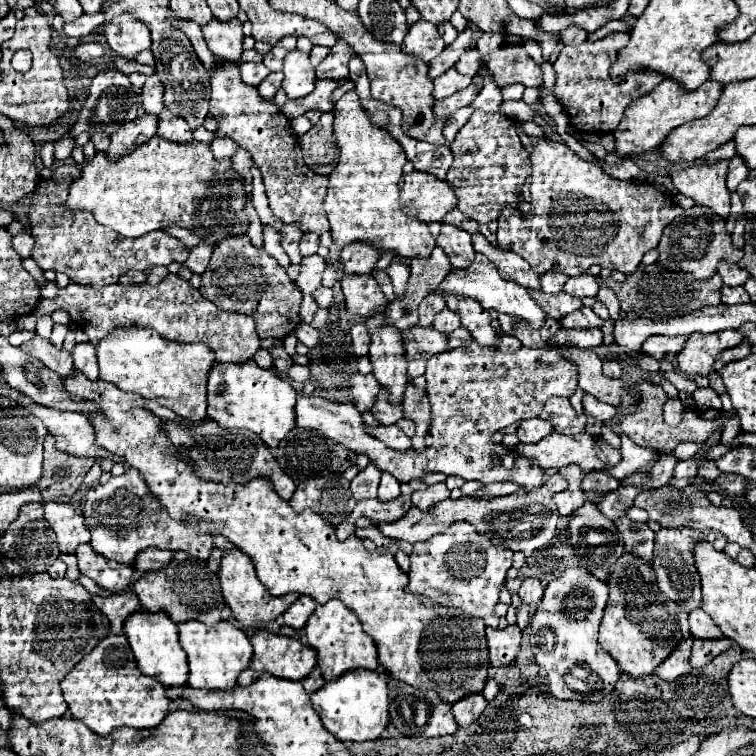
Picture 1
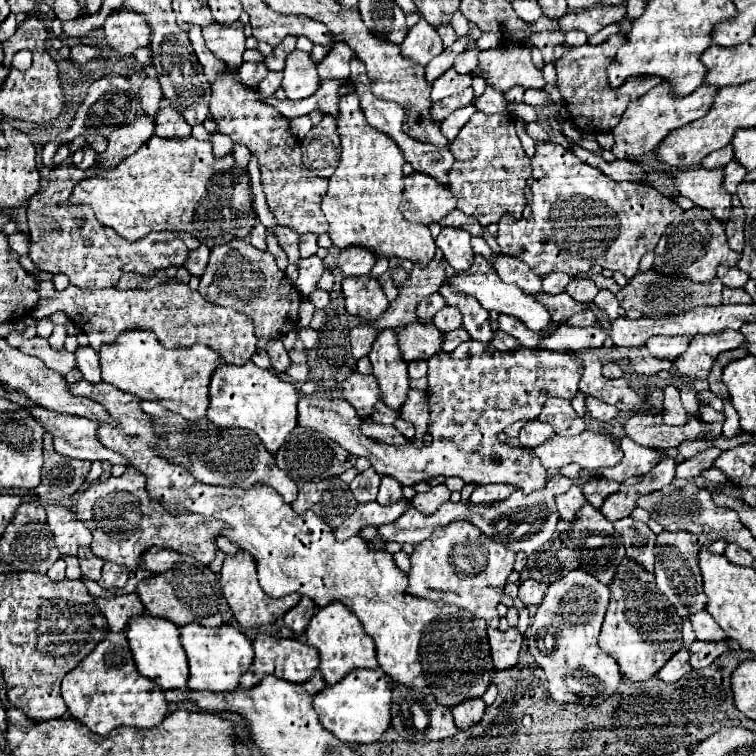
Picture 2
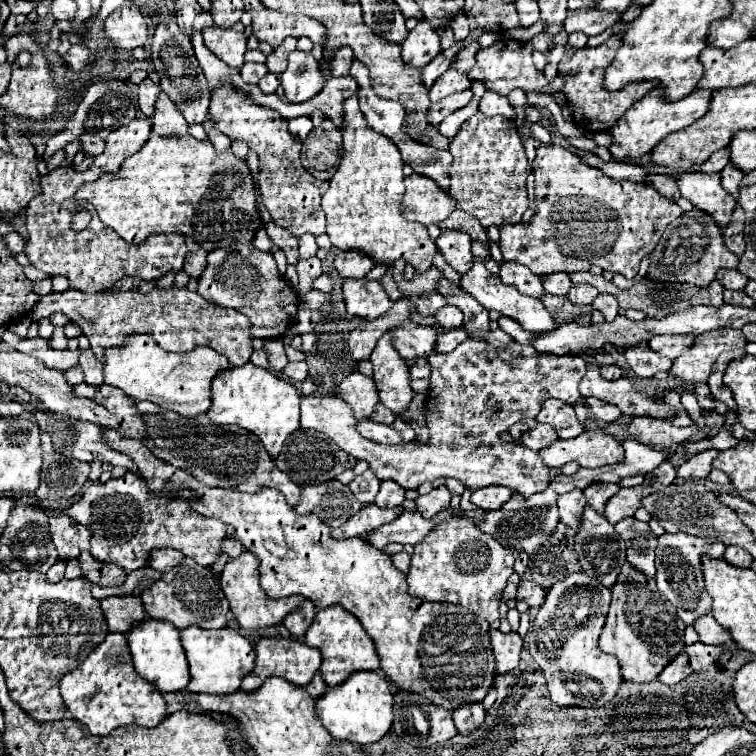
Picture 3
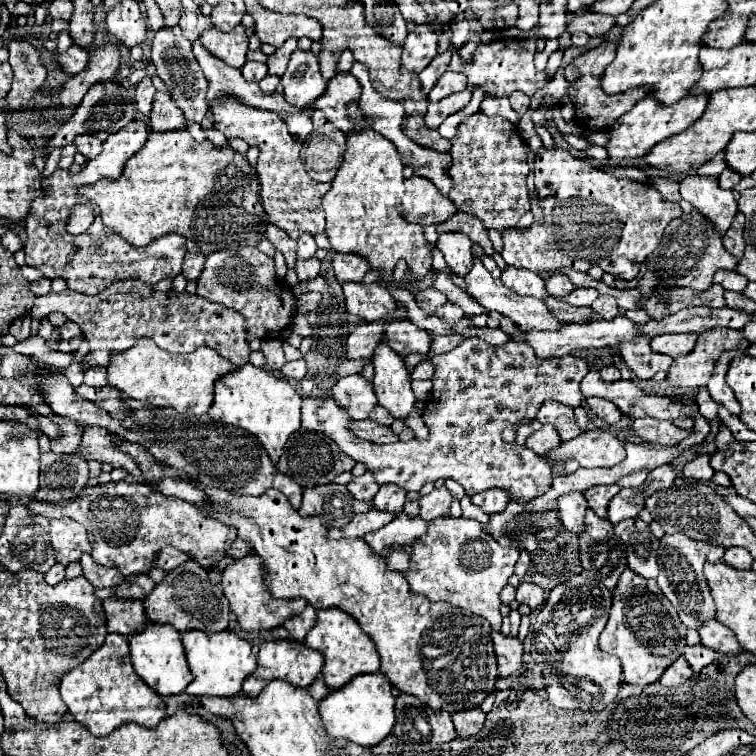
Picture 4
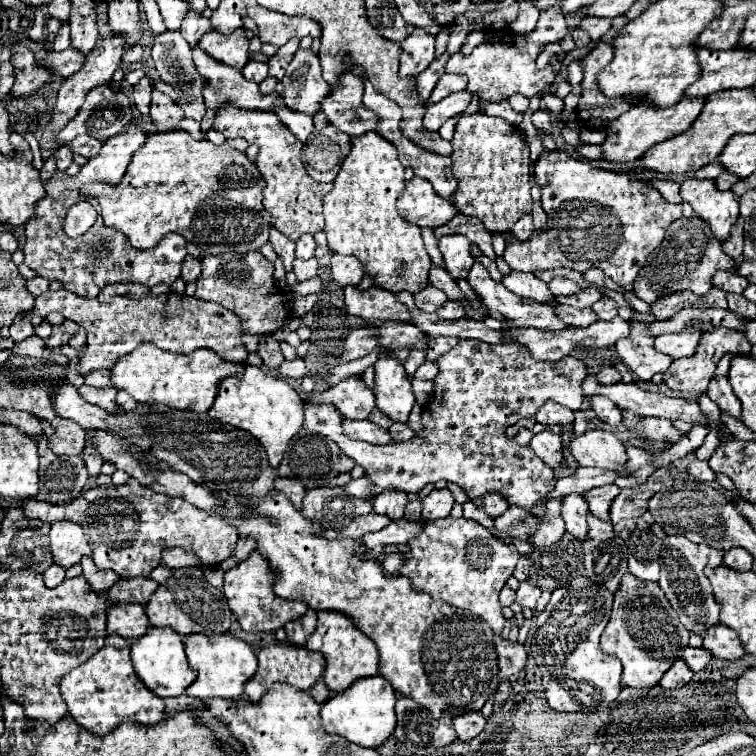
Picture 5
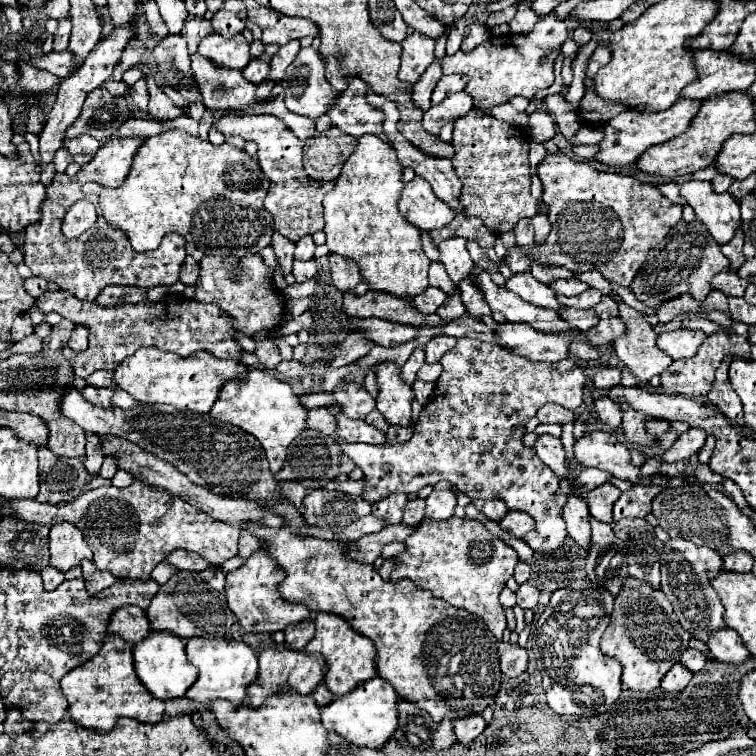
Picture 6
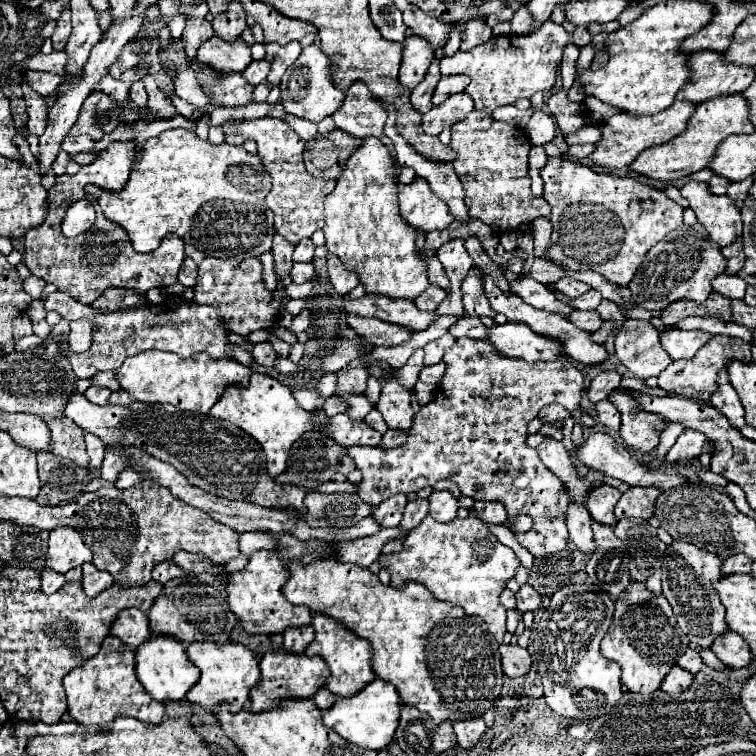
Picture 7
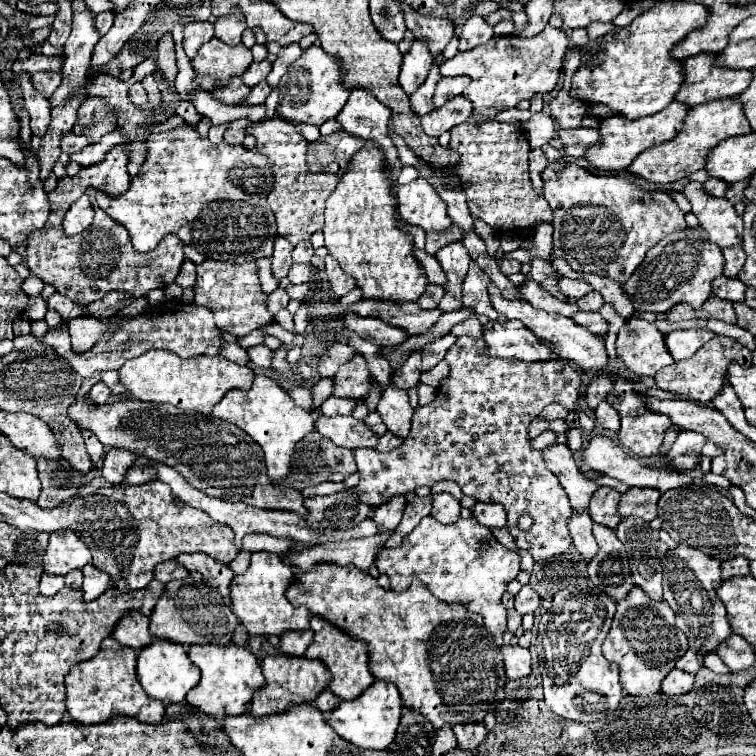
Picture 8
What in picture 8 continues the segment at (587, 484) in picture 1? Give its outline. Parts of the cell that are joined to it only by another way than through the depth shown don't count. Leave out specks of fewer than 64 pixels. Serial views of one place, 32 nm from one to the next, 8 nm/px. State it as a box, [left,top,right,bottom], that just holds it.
[588,488,622,528]

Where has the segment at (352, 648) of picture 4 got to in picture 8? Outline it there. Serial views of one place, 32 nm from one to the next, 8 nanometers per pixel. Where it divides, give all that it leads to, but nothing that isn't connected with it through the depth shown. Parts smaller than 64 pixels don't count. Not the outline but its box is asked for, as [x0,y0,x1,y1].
[306,616,374,700]

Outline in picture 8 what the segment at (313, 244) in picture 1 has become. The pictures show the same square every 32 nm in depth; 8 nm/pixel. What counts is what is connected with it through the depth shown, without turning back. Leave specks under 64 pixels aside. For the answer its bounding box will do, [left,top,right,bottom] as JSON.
[292,240,314,264]

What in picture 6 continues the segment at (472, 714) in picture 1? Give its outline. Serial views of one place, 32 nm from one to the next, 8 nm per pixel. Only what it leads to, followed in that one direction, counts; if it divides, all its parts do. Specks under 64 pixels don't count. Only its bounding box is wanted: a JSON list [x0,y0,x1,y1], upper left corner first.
[454,714,486,746]

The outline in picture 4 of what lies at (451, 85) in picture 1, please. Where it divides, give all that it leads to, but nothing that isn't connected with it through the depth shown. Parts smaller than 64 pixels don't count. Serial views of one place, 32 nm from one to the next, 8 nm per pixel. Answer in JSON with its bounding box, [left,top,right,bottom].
[428,72,466,102]

